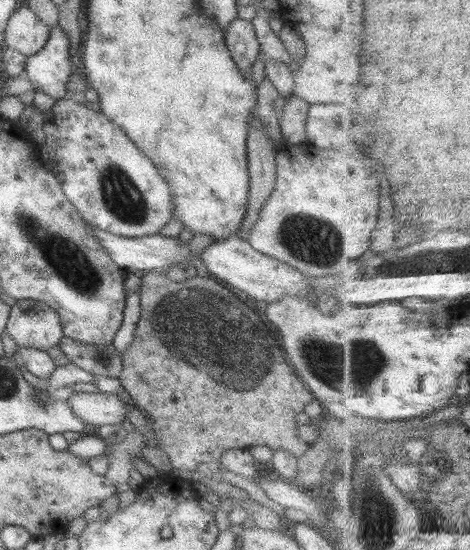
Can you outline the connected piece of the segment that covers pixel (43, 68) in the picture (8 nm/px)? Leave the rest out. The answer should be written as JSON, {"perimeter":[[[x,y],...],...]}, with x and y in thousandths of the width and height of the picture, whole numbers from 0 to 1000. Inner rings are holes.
{"perimeter":[[[123,44],[109,51],[106,69],[94,89],[57,105],[53,140],[72,155],[72,164],[96,169],[111,178],[143,176],[143,155],[155,131],[155,115],[149,107],[149,71]]]}

